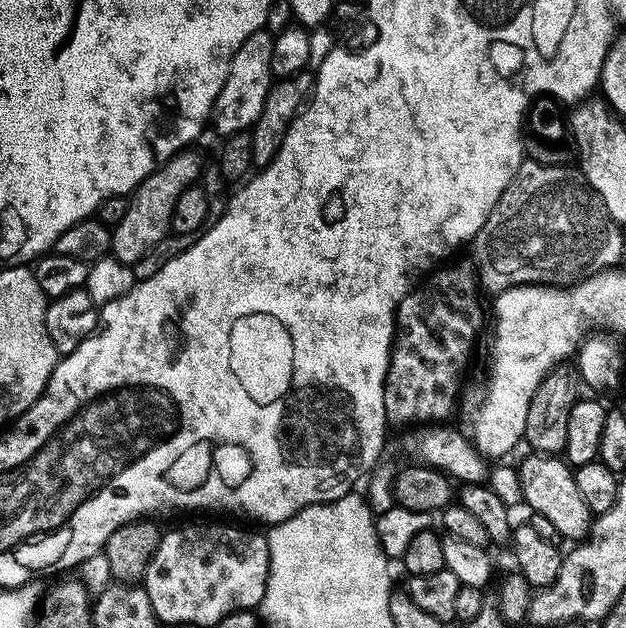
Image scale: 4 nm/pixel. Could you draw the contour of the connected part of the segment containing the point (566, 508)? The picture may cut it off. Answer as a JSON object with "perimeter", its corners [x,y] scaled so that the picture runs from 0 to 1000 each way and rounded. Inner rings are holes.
{"perimeter":[[[847,721],[847,729],[829,736],[832,756],[832,791],[837,804],[861,822],[874,822],[887,841],[893,841],[898,858],[933,858],[941,847],[944,820],[938,803],[931,803],[931,790],[925,790],[925,777],[919,777],[915,748],[895,728],[866,721]]]}

